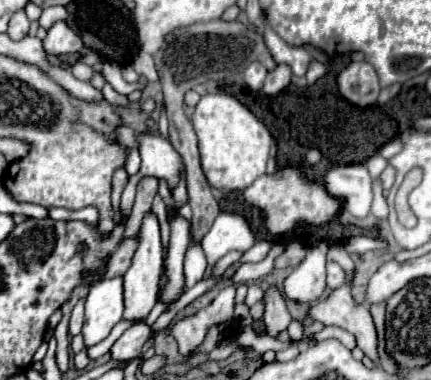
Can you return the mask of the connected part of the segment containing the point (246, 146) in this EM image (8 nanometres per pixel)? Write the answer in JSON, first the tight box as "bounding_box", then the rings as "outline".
{"bounding_box":[190,94,272,190],"outline":[[[230,94],[202,96],[202,100],[198,102],[190,120],[192,120],[194,132],[198,136],[202,170],[212,188],[244,190],[258,176],[262,176],[266,172],[272,136],[270,136],[268,128],[234,96],[230,96]]]}

